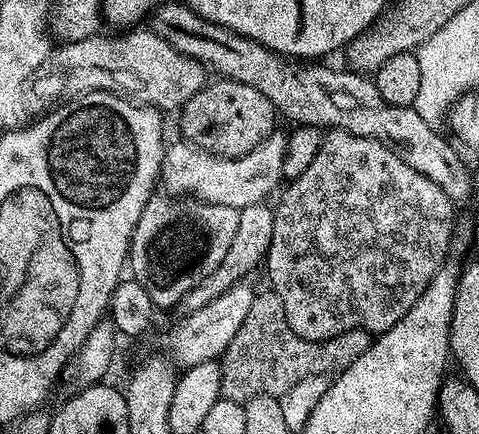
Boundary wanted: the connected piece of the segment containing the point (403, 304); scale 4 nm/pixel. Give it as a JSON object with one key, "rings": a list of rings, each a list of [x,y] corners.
{"rings":[[[340,129],[329,130],[325,134],[313,162],[306,167],[302,175],[293,178],[288,185],[280,199],[280,206],[277,204],[274,209],[274,235],[268,248],[266,269],[268,265],[268,277],[272,280],[271,292],[276,293],[278,299],[282,299],[282,311],[286,311],[286,323],[290,323],[294,335],[307,341],[334,339],[346,331],[356,329],[379,335],[400,322],[421,297],[422,291],[429,286],[430,279],[437,274],[451,252],[452,238],[456,231],[455,203],[432,179],[409,167],[393,150],[374,139],[355,136]]]}

